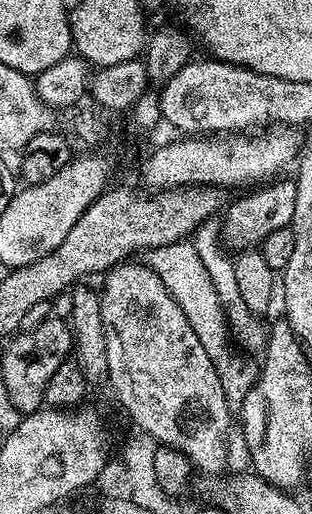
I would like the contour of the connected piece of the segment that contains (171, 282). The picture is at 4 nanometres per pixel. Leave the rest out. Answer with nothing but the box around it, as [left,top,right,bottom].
[143,239,258,393]

